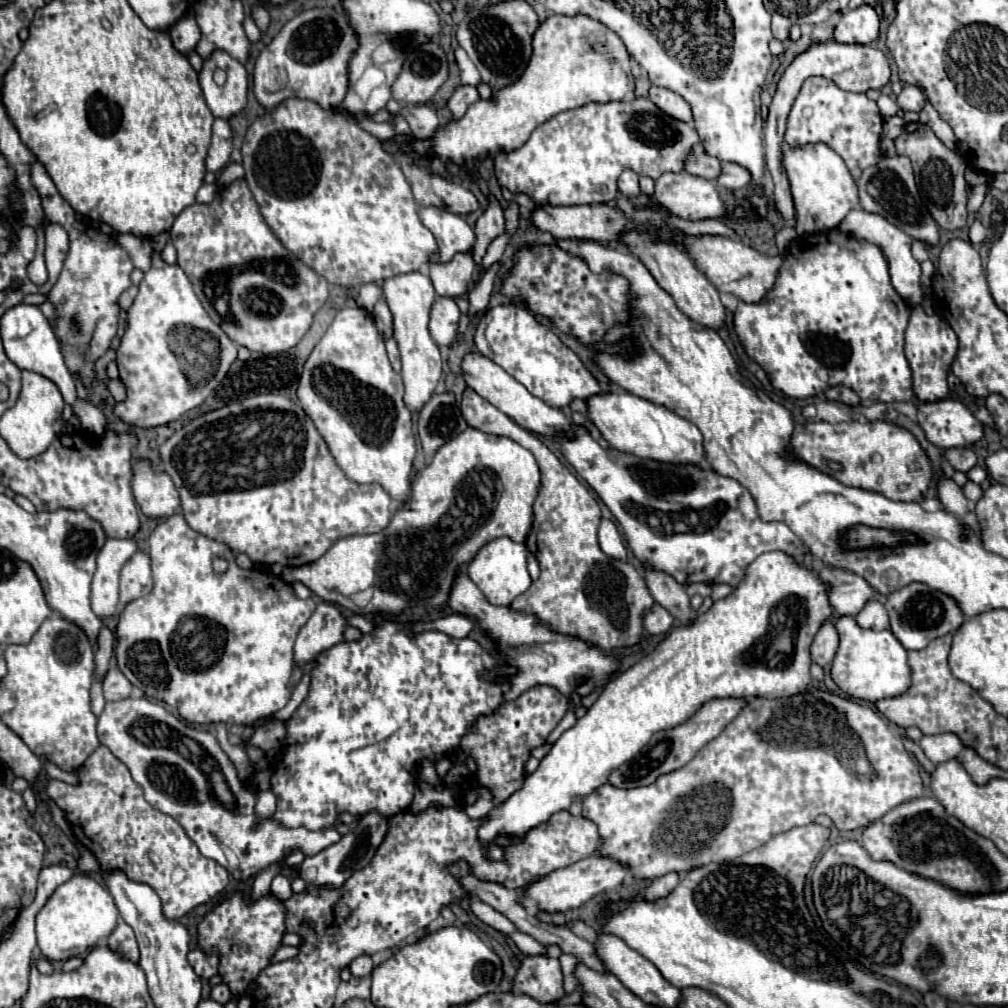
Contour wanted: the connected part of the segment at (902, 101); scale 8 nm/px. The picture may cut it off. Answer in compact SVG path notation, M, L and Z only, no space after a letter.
M904 85L902 93L898 95L898 107L902 111L920 111L924 107L924 95L916 85Z

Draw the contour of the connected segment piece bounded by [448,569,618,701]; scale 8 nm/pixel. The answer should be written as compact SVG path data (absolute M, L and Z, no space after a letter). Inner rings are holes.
M464 569L458 571L458 575L454 577L454 587L450 589L448 605L452 611L476 619L478 625L484 631L488 631L492 639L498 643L502 651L502 661L518 667L518 675L512 677L512 689L504 695L506 701L518 699L524 691L536 685L552 685L558 691L562 691L566 697L570 697L574 689L584 697L592 693L596 685L606 683L608 677L614 675L618 669L618 659L614 655L608 655L606 651L600 649L592 649L590 645L586 645L576 637L558 635L550 631L546 625L538 623L538 619L532 615L512 611L508 607L490 605Z

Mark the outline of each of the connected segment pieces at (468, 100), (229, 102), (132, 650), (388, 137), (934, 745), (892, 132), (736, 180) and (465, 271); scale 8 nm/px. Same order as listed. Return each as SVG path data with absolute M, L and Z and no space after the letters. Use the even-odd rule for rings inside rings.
M460 85L460 87L452 93L452 97L448 99L448 109L452 111L452 115L454 115L456 119L460 119L460 117L466 113L466 109L468 109L472 103L476 103L478 99L480 99L480 95L478 95L478 89L476 89L476 87Z
M214 51L208 61L204 61L204 67L200 71L200 87L204 91L206 105L210 107L214 117L230 119L232 115L240 113L246 107L248 97L248 73L244 65L236 59L232 59L224 51ZM216 69L224 69L228 79L222 87L218 87L212 81L212 75Z
M172 515L170 519L162 519L156 525L156 529L150 535L150 561L152 561L154 589L148 595L128 603L124 607L124 611L120 613L120 619L118 619L118 625L116 625L116 661L118 661L120 671L130 679L130 683L140 687L146 693L146 697L152 697L152 699L158 699L158 701L164 701L164 703L176 707L178 713L186 721L192 721L192 723L228 723L228 725L240 723L240 725L250 725L250 723L254 723L262 717L270 717L272 713L282 709L292 695L292 689L288 687L288 679L290 679L292 669L294 669L292 647L294 647L294 641L296 641L300 627L310 619L310 615L316 609L314 599L298 599L294 595L292 587L288 583L280 581L274 575L266 575L258 569L250 569L250 571L240 569L236 565L232 549L226 547L226 543L218 543L218 541L212 541L212 539L196 533L186 523L184 515ZM212 557L226 557L228 569L224 573L216 573L212 569Z
M354 117L354 119L360 123L362 129L366 129L374 137L378 137L382 143L392 143L396 139L396 133L394 133L392 123L376 123L372 119L358 119L358 117Z
M940 733L940 735L922 737L920 747L934 765L944 763L948 759L954 759L964 749L962 741L954 733Z
M888 117L888 119L884 119L884 135L890 137L890 139L896 139L902 133L904 123L906 121L902 117Z
M722 163L722 175L718 177L718 185L724 185L728 189L740 189L752 181L752 175L748 169L744 169L738 163Z
M458 253L450 263L432 263L428 277L434 283L434 291L438 297L458 299L468 291L472 273L472 253Z

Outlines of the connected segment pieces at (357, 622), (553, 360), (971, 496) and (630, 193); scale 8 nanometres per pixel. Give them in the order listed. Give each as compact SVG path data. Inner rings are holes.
M352 615L352 617L346 619L346 623L356 627L356 629L360 629L362 633L372 633L372 629L374 629L374 625L364 615Z
M498 305L484 313L478 323L474 345L478 353L492 359L532 395L546 401L550 407L568 407L572 399L588 399L602 393L598 381L582 365L580 357L566 347L556 333L546 329L534 315L518 305Z
M970 480L967 481L964 487L962 487L962 491L971 503L976 503L983 495L983 489L981 486Z
M626 169L620 177L618 177L618 191L626 197L638 197L640 195L640 187L638 187L638 175L630 169Z

